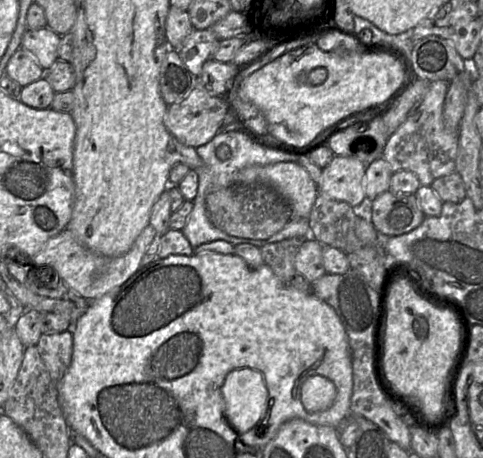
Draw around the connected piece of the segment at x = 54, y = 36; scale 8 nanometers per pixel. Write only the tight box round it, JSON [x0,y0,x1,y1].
[21,26,61,70]

